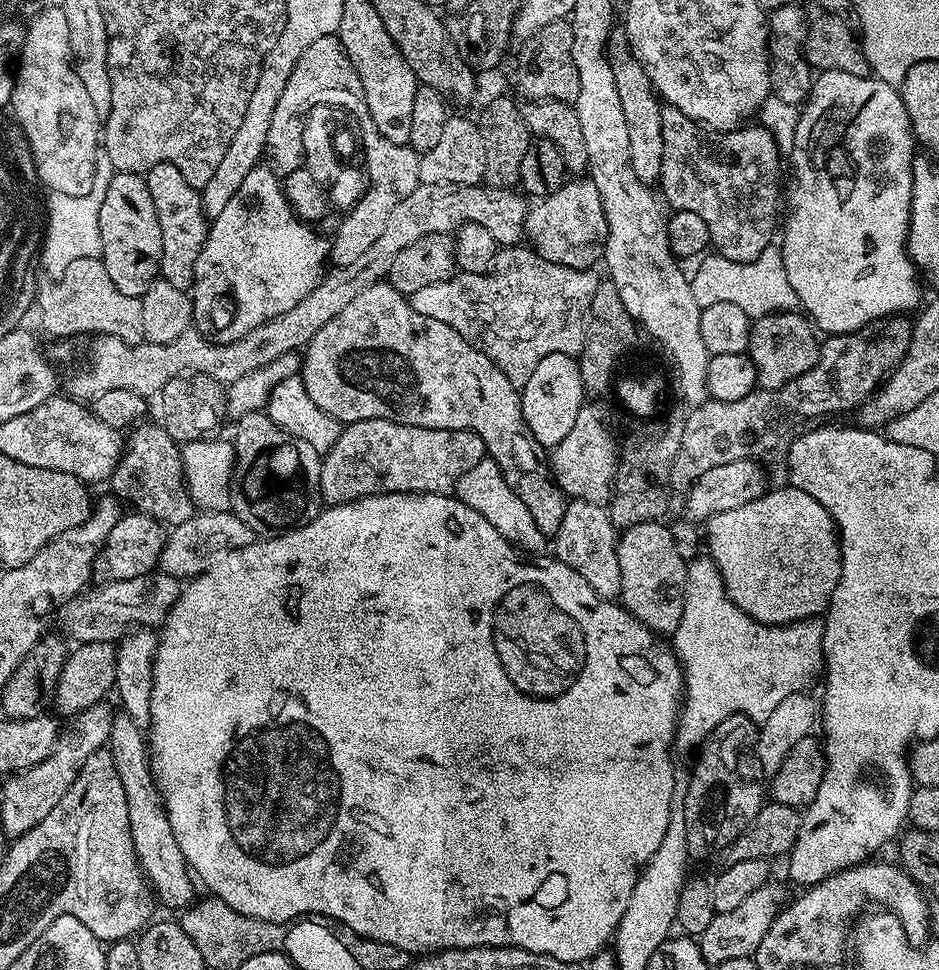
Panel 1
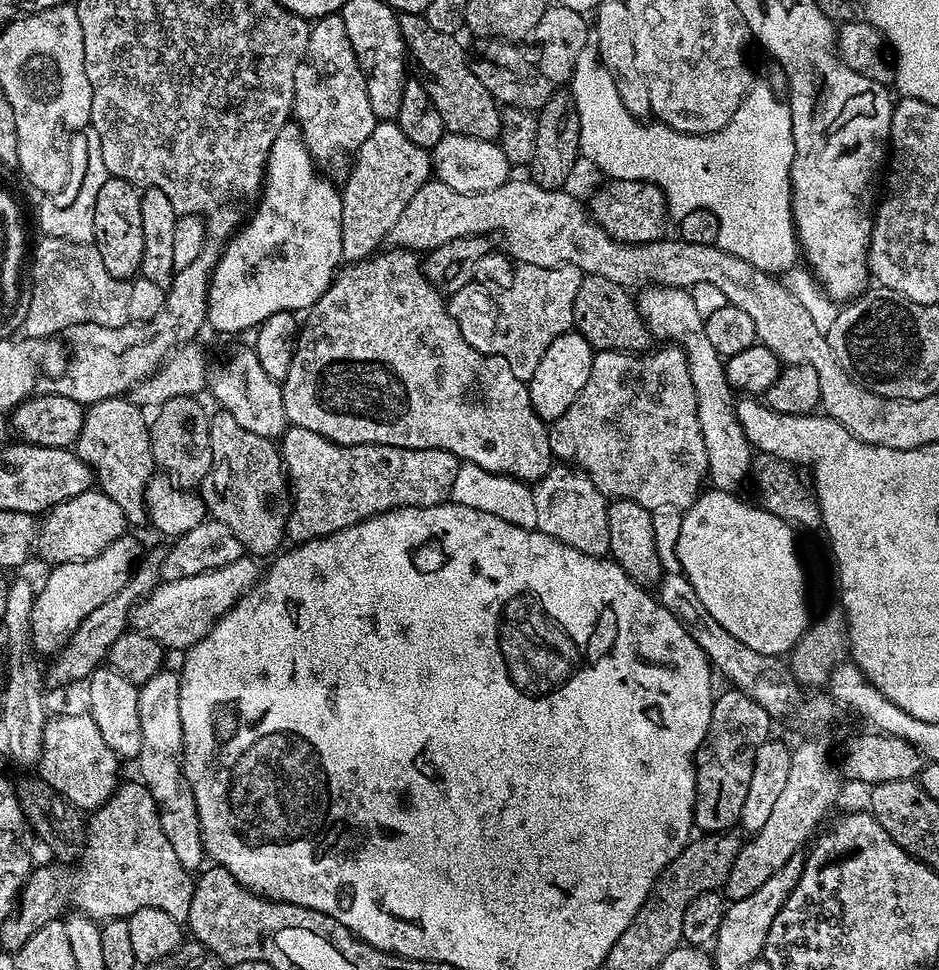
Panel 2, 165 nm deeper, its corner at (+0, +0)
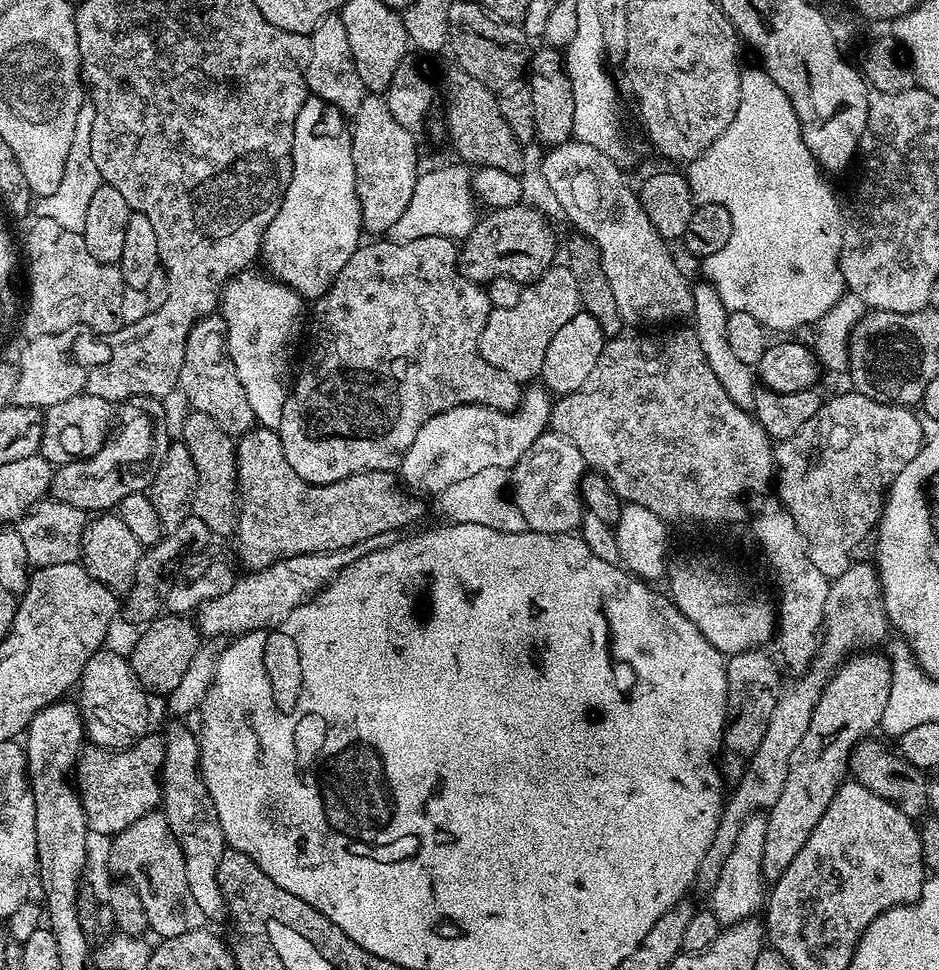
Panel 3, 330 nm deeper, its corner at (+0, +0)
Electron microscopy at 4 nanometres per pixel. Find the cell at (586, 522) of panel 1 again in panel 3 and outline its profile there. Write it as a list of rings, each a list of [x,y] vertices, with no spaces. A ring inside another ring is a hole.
[[[546,430],[518,458],[518,462],[510,469],[510,495],[518,510],[522,510],[522,518],[526,518],[529,529],[534,532],[545,532],[553,536],[559,532],[575,533],[581,527],[585,507],[580,499],[580,479],[584,477],[586,465],[582,454],[578,454],[578,446],[570,442],[570,438],[562,438],[562,434]]]

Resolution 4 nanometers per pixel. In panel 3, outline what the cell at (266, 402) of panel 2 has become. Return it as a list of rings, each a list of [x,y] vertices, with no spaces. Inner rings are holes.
[[[219,314],[205,316],[196,321],[186,338],[186,354],[182,358],[179,391],[184,391],[191,407],[202,414],[210,414],[222,431],[233,438],[239,438],[249,432],[256,424],[254,410],[250,410],[250,401],[246,399],[246,390],[238,382],[234,362],[228,357],[228,345],[224,335],[224,318]]]

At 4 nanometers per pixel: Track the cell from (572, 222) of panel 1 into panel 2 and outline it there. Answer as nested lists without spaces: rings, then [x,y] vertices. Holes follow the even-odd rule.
[[[608,180],[592,196],[592,201],[587,201],[587,211],[606,234],[610,234],[612,240],[623,244],[649,244],[652,240],[665,239],[664,232],[670,225],[668,203],[657,184],[647,184],[641,180]]]

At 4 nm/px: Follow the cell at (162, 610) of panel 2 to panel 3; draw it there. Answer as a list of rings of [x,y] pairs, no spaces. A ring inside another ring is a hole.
[[[383,532],[381,536],[370,538],[364,544],[355,544],[333,552],[298,554],[265,568],[249,571],[244,574],[248,576],[241,575],[230,586],[230,590],[226,590],[226,594],[207,600],[202,607],[196,609],[194,623],[205,637],[228,636],[227,638],[246,632],[268,630],[271,629],[271,624],[283,625],[293,610],[323,590],[343,568],[376,548],[385,548],[393,539],[393,533]]]

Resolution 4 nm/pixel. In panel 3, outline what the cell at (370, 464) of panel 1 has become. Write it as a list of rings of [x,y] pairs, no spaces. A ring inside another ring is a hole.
[[[254,426],[235,446],[238,515],[234,541],[245,569],[265,568],[298,554],[364,544],[383,532],[408,528],[424,516],[423,499],[405,491],[395,471],[359,472],[338,482],[311,484],[298,478],[286,462],[277,429]]]

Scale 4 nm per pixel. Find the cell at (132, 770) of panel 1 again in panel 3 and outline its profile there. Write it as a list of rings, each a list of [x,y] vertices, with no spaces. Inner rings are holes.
[[[105,646],[96,652],[86,662],[86,670],[82,670],[78,693],[78,707],[81,716],[84,717],[84,731],[87,739],[97,748],[130,748],[137,744],[143,736],[149,735],[148,728],[148,699],[149,693],[136,681],[136,675],[132,673],[132,665],[129,657],[120,652],[111,652],[111,647]]]

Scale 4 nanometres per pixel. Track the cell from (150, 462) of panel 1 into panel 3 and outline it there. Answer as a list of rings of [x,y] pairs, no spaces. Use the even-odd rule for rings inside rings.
[[[81,394],[50,406],[42,416],[39,456],[52,465],[68,464],[71,460],[84,460],[104,445],[114,424],[113,401],[97,396]]]

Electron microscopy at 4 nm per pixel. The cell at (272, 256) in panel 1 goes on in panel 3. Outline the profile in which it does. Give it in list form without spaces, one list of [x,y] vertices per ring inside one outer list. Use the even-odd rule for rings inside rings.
[[[309,95],[308,99],[302,102],[302,110],[298,110],[298,118],[294,122],[292,177],[286,186],[282,206],[278,214],[274,214],[274,222],[266,226],[259,259],[262,264],[264,260],[263,267],[272,279],[290,286],[299,296],[304,297],[305,301],[315,302],[328,293],[329,286],[342,270],[342,266],[350,262],[350,254],[354,254],[362,243],[363,232],[349,117],[340,112],[338,106],[326,102],[321,96]]]

